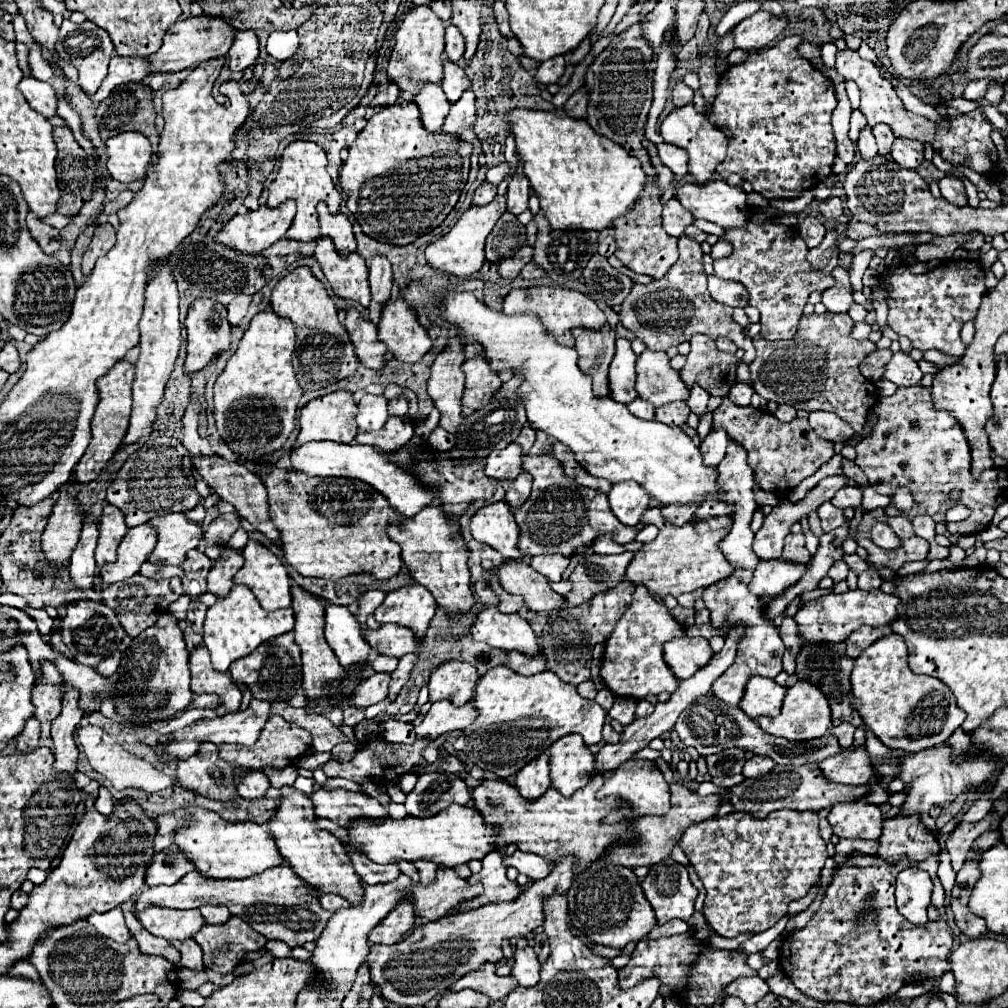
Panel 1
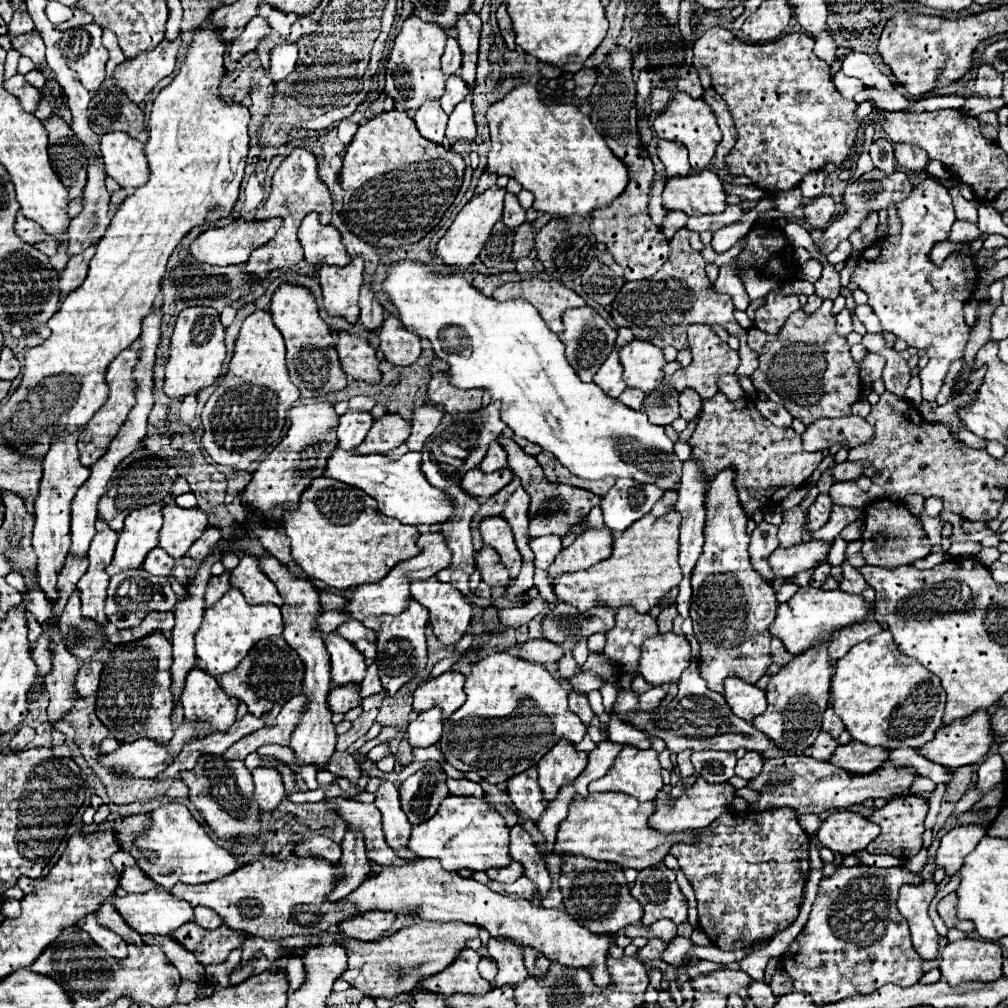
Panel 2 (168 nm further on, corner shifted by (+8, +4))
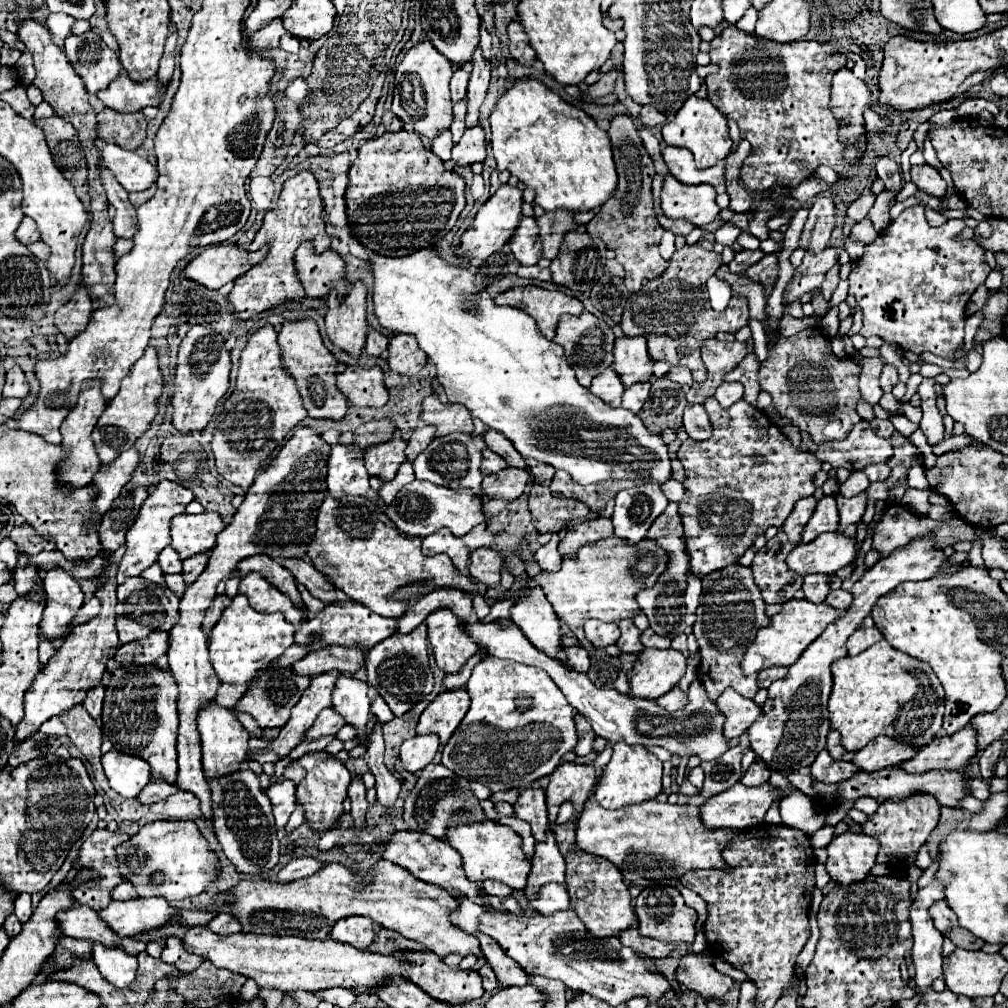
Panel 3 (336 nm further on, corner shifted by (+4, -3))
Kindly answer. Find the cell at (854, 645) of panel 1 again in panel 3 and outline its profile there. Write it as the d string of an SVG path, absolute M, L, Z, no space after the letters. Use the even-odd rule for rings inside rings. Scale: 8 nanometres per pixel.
M860 627L848 637L848 655L858 655L864 649L868 649L870 645L874 645L874 643L878 643L882 639L884 637L882 637L882 633L876 627L872 627L872 629Z

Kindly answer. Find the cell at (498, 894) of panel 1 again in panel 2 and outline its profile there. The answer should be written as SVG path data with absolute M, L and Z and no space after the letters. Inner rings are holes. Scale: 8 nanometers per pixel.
M520 876L514 884L490 882L488 886L490 886L490 888L494 888L496 892L500 892L500 894L520 894L520 896L524 896L526 900L532 900L532 898L536 896L534 892L538 892L538 888L534 886L534 882L532 882L532 880L528 880L526 876Z

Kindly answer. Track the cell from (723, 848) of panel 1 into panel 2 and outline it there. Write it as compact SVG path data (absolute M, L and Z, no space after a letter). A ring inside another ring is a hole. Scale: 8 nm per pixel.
M794 810L726 812L722 818L716 818L706 826L706 830L696 830L694 834L698 834L698 844L674 846L670 854L678 858L680 870L694 888L698 900L698 922L714 946L720 950L748 948L760 940L774 938L798 918L810 862L808 836L800 828Z

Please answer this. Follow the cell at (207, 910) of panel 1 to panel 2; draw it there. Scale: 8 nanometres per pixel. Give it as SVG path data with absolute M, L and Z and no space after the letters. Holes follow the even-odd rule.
M206 906L194 908L194 922L196 922L198 926L206 928L206 930L214 930L214 928L218 928L218 926L224 924L222 918L220 918L214 910L210 910L210 908L206 908Z

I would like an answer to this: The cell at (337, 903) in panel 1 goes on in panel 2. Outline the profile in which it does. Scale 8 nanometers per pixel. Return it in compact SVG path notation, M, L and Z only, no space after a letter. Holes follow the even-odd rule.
M346 830L346 836L342 840L342 868L346 870L342 882L334 888L334 894L330 894L330 902L346 898L352 890L356 890L366 880L366 870L370 870L370 860L364 850L364 836L362 832Z

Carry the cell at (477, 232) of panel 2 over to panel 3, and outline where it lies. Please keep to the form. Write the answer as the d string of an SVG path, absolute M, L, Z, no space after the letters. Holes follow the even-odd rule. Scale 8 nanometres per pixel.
M502 185L476 213L472 227L468 227L462 235L460 247L458 247L458 255L466 257L466 259L488 259L492 253L496 253L514 233L516 225L520 223L520 205L522 205L522 191L518 187L510 187L510 185Z

